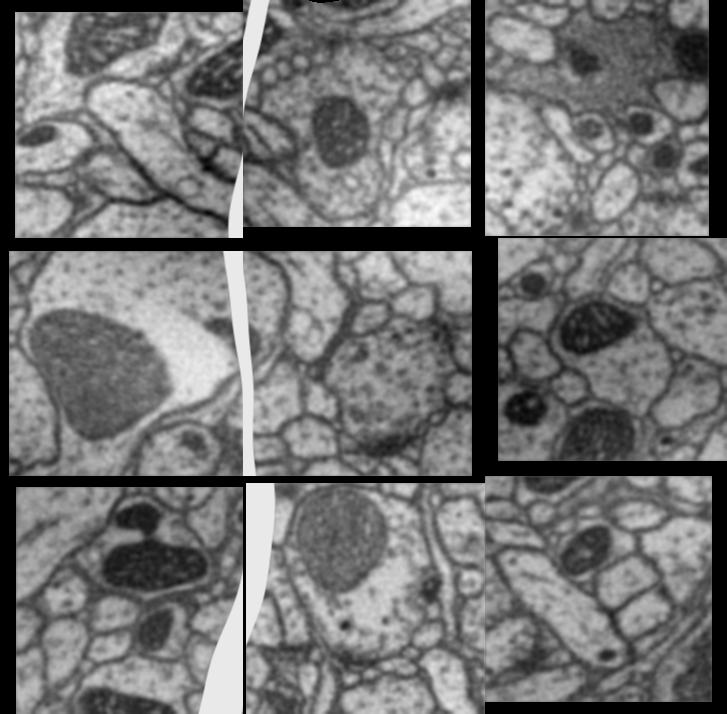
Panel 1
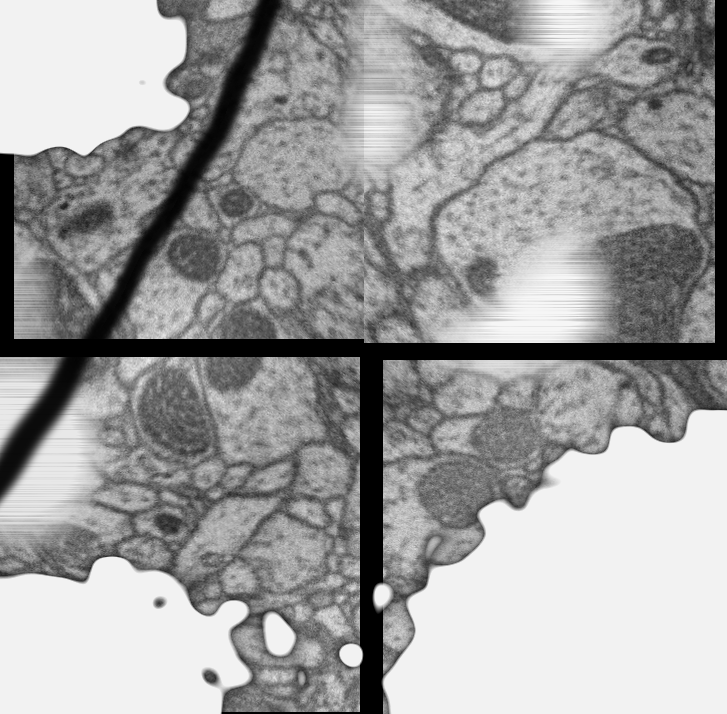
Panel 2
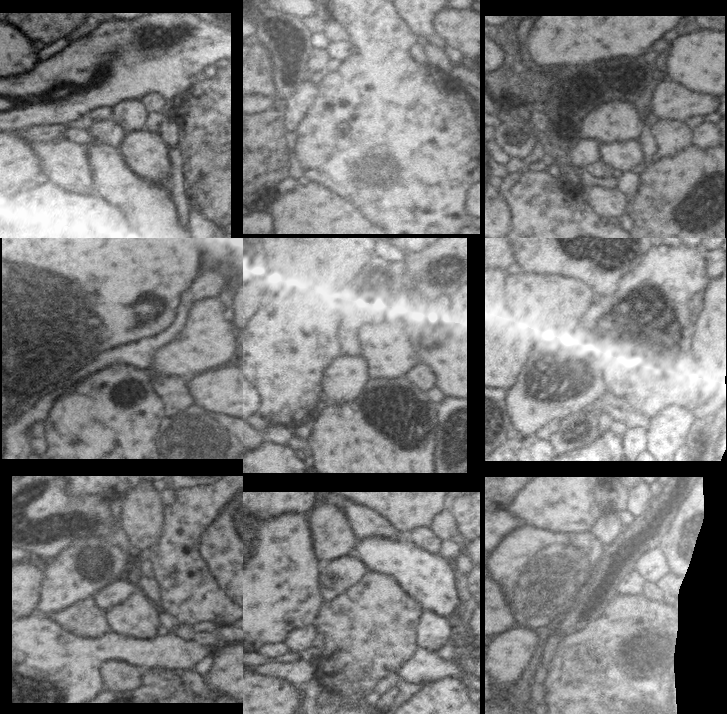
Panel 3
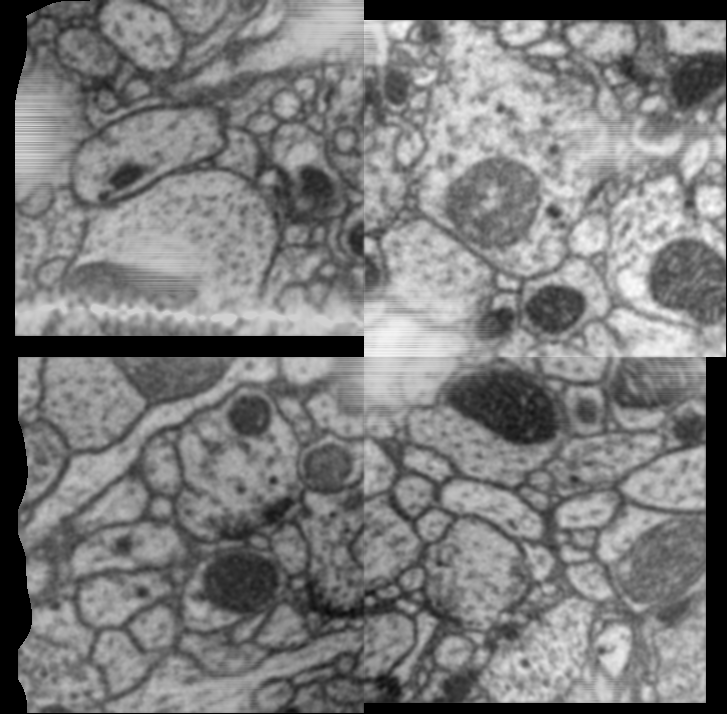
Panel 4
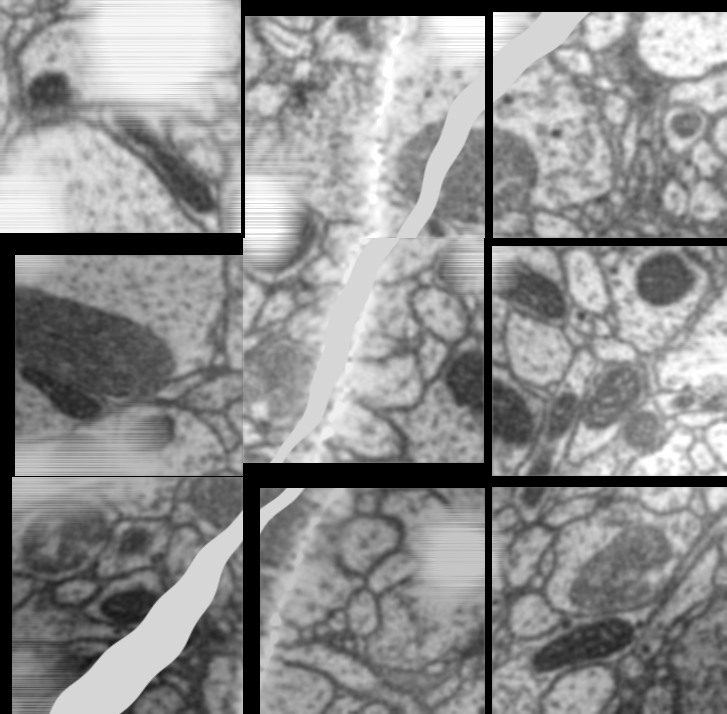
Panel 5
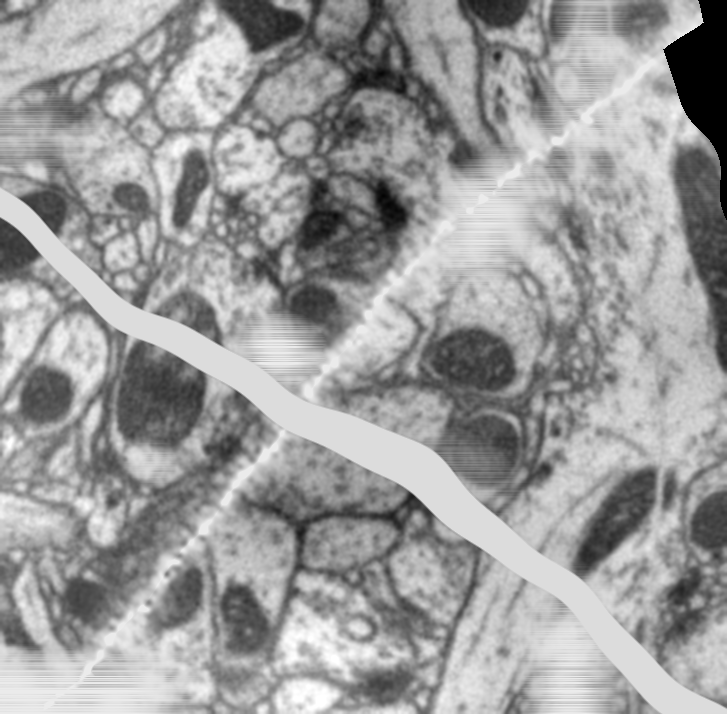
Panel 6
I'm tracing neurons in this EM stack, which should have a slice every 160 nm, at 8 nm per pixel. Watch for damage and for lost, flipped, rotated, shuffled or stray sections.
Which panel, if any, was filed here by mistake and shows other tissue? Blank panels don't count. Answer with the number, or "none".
6

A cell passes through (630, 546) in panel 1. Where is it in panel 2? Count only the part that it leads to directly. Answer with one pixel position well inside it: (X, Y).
(162, 523)

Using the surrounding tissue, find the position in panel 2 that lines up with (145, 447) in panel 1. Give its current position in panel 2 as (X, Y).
(623, 376)

